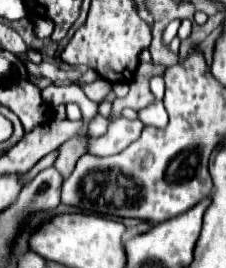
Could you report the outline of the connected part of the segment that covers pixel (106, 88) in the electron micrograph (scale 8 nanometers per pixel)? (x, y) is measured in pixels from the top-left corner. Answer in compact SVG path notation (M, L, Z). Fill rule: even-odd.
M96 80L96 82L90 82L90 84L80 84L80 88L90 100L102 102L106 98L106 94L112 90L112 84L108 84L106 80Z

